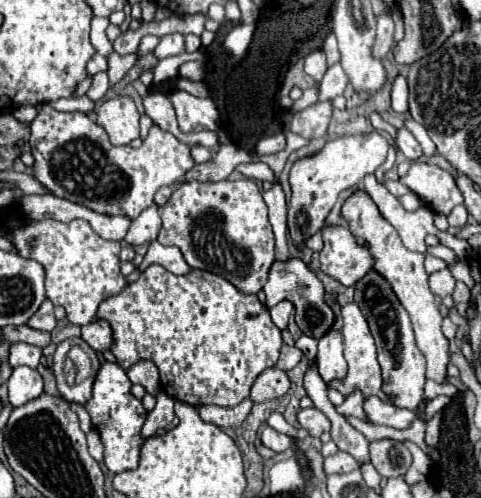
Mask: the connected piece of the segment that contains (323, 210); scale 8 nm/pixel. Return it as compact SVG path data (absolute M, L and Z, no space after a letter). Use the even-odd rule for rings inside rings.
M370 131L356 137L340 137L324 145L324 149L314 155L300 159L292 165L290 187L292 199L288 209L288 231L296 247L304 247L306 241L324 227L326 215L336 203L340 191L358 185L368 173L374 173L388 155L388 141L378 131Z

